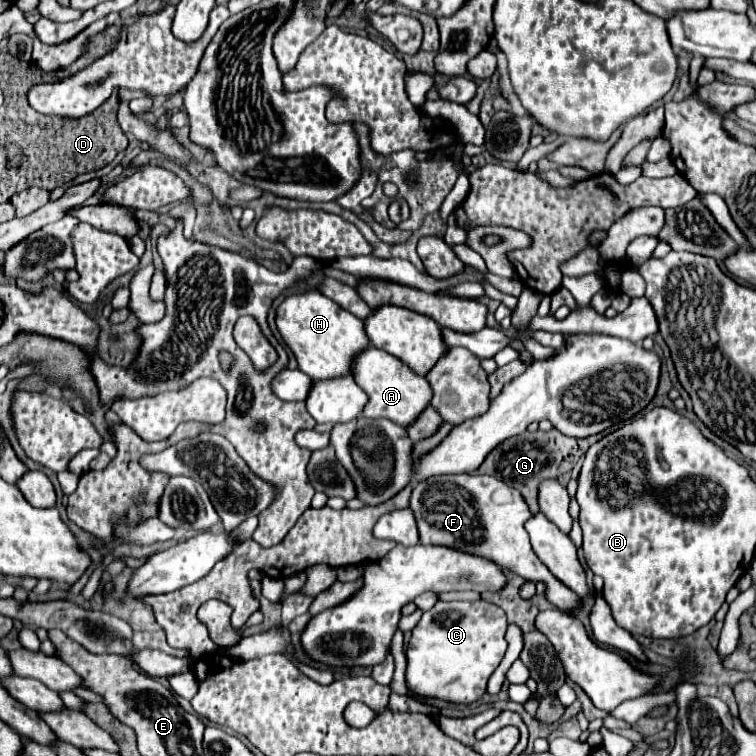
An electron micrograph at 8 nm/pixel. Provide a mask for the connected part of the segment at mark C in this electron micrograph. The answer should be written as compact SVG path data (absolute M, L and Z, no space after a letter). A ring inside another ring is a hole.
M477 600L477 602L437 602L431 610L423 612L421 620L413 628L409 646L405 650L407 656L407 672L405 682L411 694L421 698L435 698L451 704L473 704L487 692L487 680L499 666L505 656L507 640L507 618L503 608Z

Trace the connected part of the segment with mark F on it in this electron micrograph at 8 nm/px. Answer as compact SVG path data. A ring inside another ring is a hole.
M481 474L427 478L413 488L411 510L417 520L421 544L449 546L473 556L487 558L503 570L515 572L525 580L543 582L547 600L571 616L583 608L583 600L563 582L559 582L533 552L529 534L525 530L525 522L531 518L531 510L523 496L503 480Z

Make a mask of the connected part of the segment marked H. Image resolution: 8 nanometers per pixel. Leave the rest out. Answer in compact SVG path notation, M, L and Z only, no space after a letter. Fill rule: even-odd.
M315 290L299 296L289 296L277 308L277 328L287 346L295 352L299 370L315 382L351 376L355 358L371 346L369 336L363 330L363 320L355 318L351 312L343 310Z

